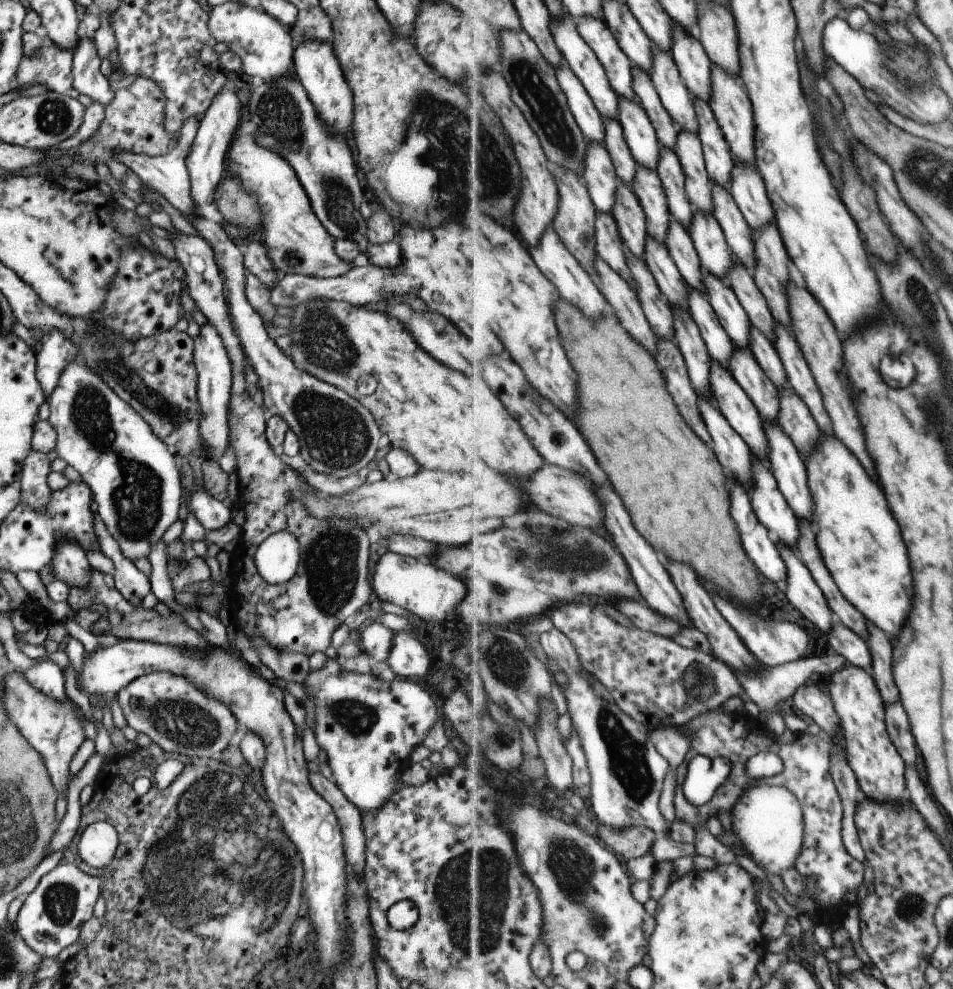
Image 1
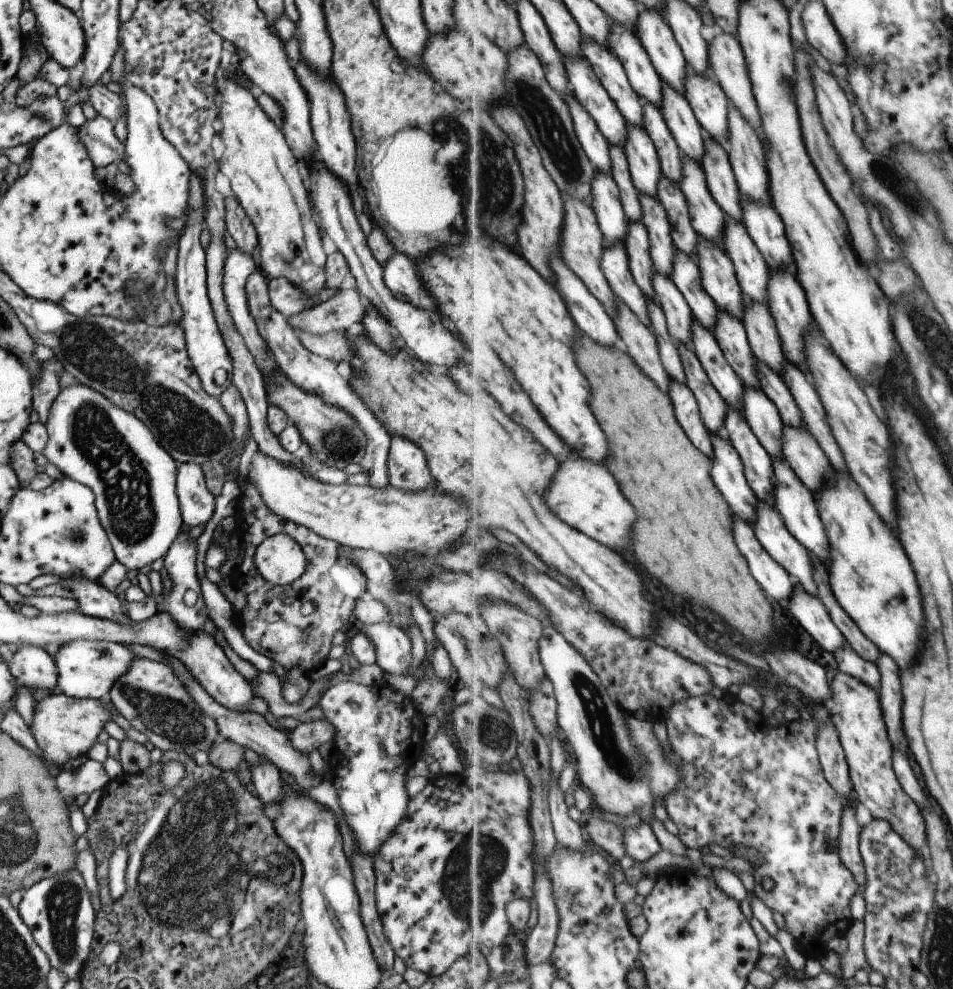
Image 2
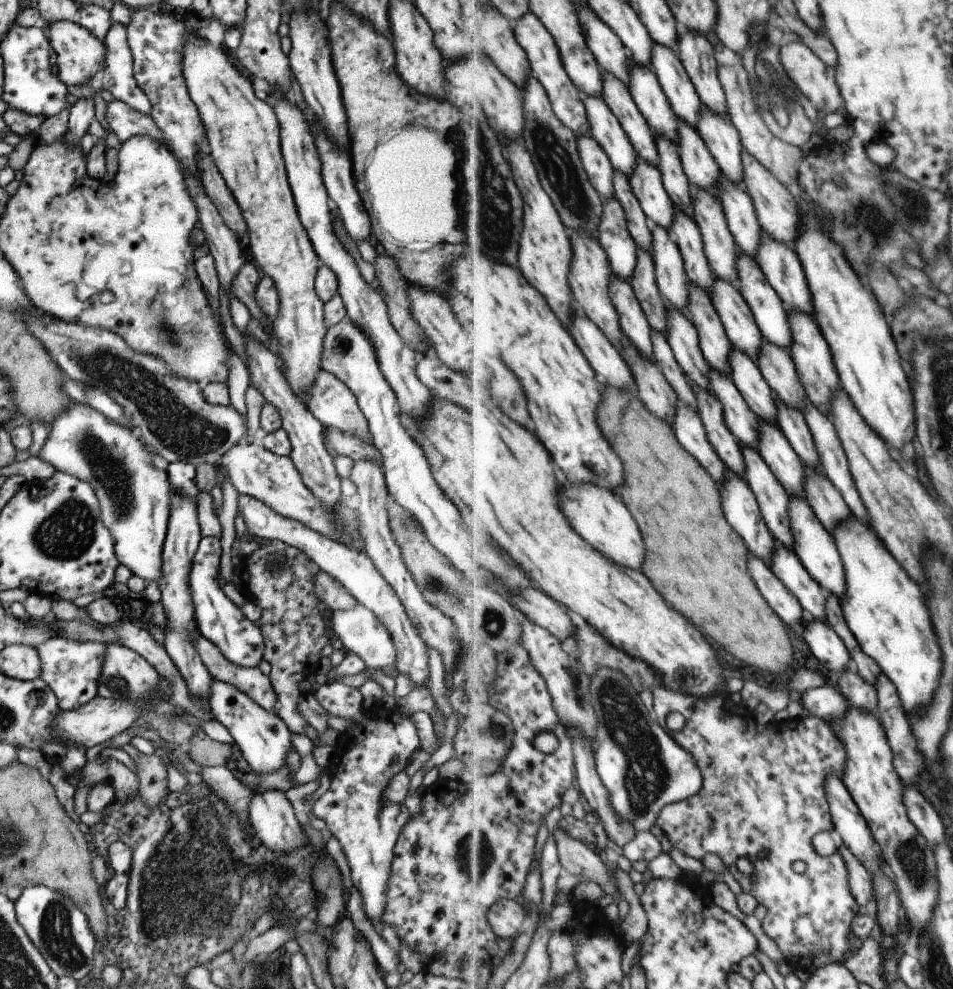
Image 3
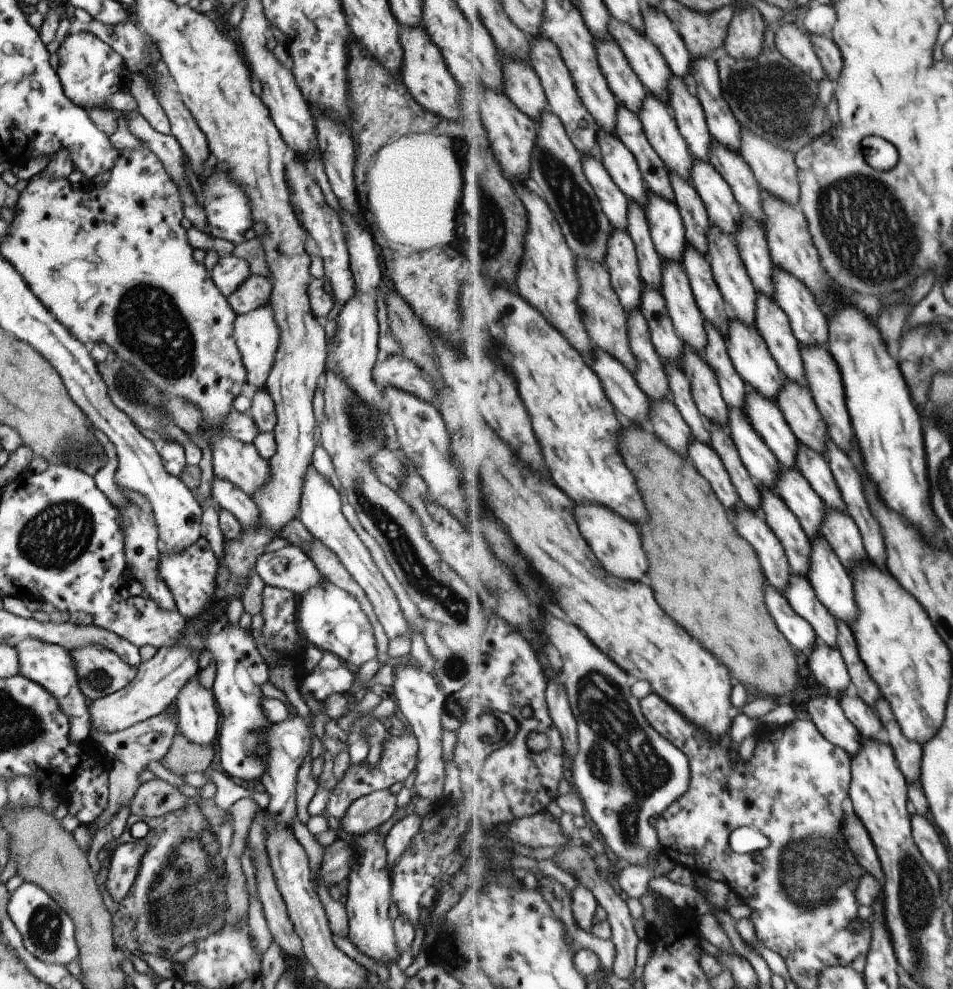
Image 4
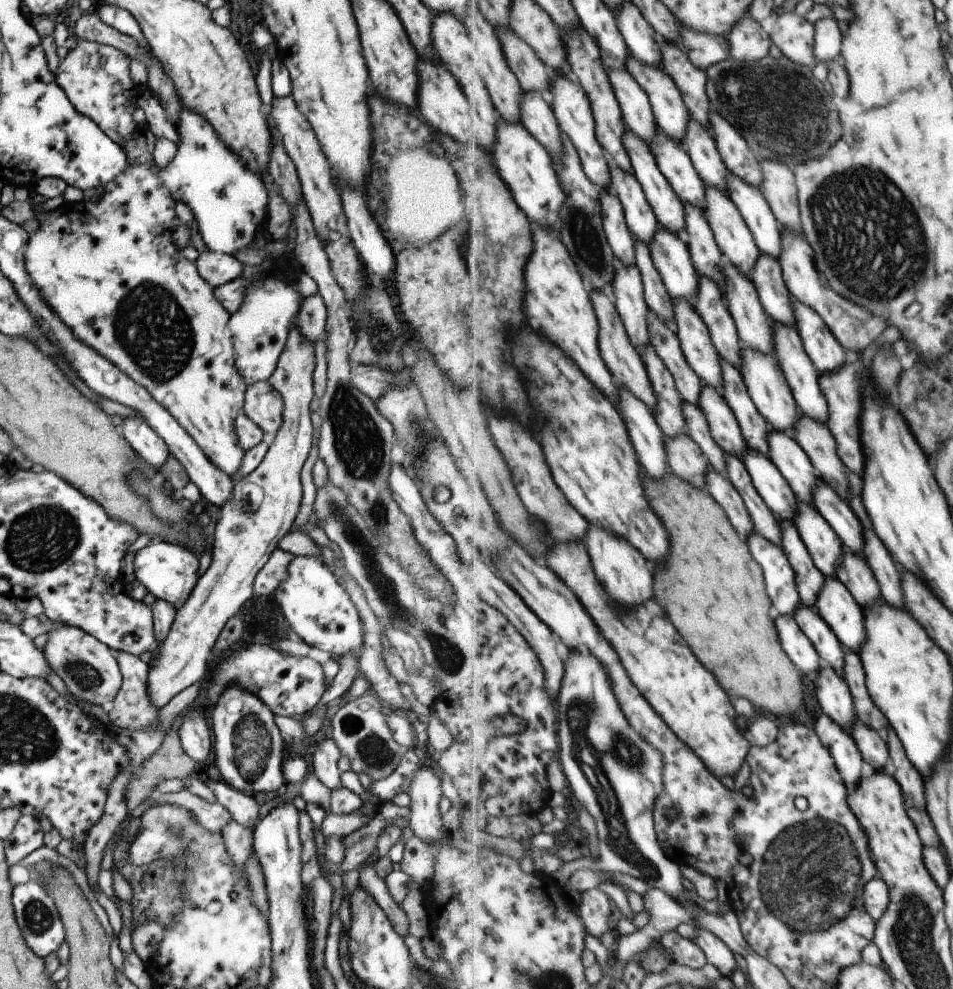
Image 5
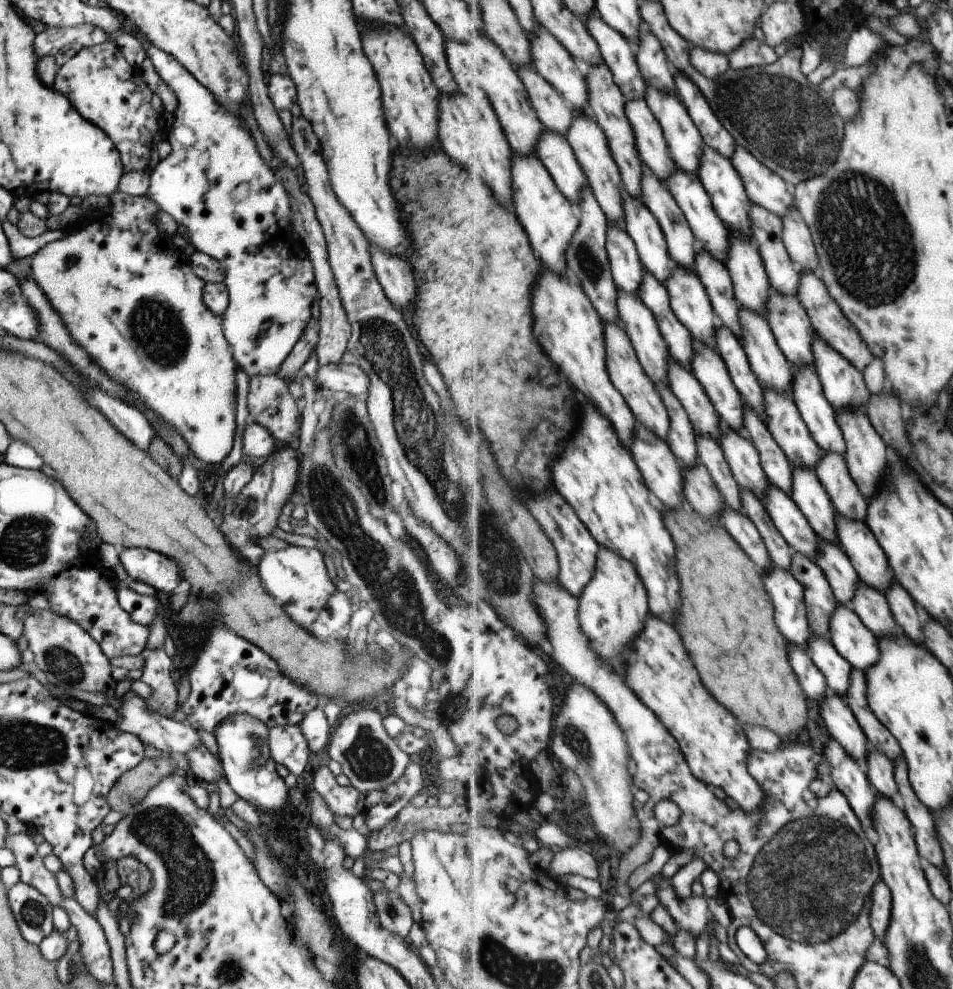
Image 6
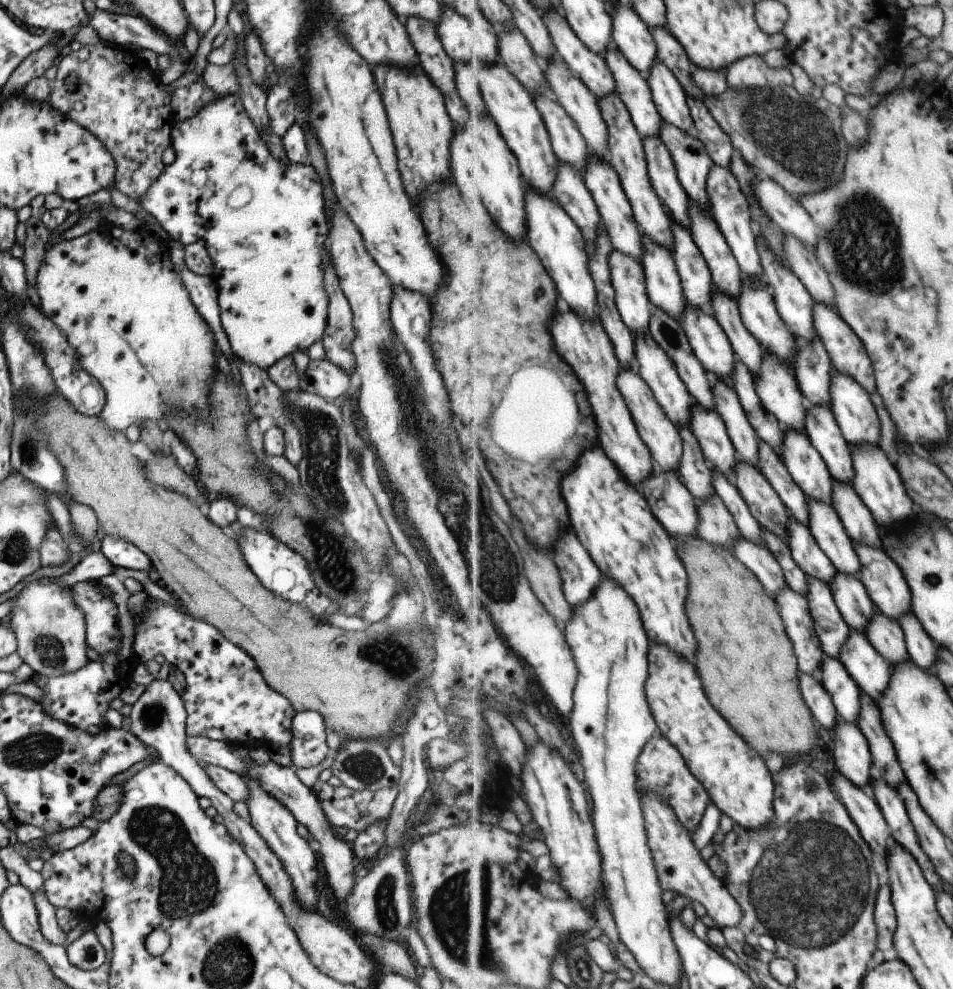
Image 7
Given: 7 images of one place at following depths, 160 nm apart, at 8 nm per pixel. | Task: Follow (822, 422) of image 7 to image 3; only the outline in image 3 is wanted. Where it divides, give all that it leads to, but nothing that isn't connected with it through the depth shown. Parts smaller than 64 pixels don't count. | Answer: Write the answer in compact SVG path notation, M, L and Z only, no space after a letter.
M740 250L739 260L737 260L737 270L739 270L739 276L741 276L739 290L756 316L757 325L764 334L764 339L774 342L792 352L791 345L793 345L794 330L791 330L789 311L784 305L783 300L779 297L779 294L767 281L763 270L761 270L761 266L751 256L747 256L745 252Z

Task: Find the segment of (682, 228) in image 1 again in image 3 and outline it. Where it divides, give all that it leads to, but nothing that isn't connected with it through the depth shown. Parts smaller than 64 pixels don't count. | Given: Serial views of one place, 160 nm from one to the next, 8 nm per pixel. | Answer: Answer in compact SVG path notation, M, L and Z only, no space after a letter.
M691 283L689 312L700 336L701 348L709 366L730 373L730 354L734 346L709 294Z

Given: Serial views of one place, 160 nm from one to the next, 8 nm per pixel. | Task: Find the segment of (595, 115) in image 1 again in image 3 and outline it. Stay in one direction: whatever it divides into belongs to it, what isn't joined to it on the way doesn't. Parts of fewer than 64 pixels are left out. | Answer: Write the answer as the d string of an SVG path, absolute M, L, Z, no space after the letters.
M592 135L578 136L578 146L584 168L601 199L605 202L613 198L617 200L614 184L616 172L607 152Z

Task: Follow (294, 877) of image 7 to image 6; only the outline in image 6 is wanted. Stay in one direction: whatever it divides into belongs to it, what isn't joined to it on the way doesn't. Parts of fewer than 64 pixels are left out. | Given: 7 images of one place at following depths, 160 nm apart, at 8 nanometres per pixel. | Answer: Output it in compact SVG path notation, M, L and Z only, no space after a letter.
M233 713L225 717L211 732L218 746L218 762L222 776L229 788L240 798L264 811L281 810L287 807L288 787L275 771L275 763L268 747L268 728L245 713Z

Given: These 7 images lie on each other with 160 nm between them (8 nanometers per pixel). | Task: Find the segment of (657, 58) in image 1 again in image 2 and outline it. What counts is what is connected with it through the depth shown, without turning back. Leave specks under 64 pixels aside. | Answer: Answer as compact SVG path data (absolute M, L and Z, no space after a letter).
M664 82L664 101L661 109L683 154L699 161L701 165L702 158L707 153L707 142L704 127L697 118L692 103L685 94Z

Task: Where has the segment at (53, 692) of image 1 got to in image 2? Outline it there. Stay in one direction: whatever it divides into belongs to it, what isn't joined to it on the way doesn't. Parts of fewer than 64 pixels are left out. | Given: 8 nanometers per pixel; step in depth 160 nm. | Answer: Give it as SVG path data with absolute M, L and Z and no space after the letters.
M21 645L7 664L10 675L29 689L56 689L54 660L41 647Z

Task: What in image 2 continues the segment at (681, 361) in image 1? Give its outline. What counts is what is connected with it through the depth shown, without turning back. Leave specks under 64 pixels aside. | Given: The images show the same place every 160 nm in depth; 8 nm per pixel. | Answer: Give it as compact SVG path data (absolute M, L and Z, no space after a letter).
M673 378L671 380L670 392L677 410L677 420L685 426L685 432L699 446L699 450L705 450L705 454L714 456L713 434L703 420L696 394L686 382Z

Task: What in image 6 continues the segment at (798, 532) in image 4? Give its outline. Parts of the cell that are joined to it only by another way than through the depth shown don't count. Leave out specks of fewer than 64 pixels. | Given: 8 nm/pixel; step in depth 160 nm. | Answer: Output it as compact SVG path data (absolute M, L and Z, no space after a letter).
M796 552L790 568L804 586L808 619L813 634L830 638L830 618L838 605L837 597L823 569L806 554Z

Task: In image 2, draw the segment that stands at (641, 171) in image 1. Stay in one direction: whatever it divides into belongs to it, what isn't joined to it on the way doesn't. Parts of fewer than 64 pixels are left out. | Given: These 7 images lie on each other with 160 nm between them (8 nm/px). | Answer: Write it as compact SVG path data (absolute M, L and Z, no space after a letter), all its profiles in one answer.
M640 193L643 209L642 221L650 234L650 251L657 271L671 276L676 257L673 227L661 199Z

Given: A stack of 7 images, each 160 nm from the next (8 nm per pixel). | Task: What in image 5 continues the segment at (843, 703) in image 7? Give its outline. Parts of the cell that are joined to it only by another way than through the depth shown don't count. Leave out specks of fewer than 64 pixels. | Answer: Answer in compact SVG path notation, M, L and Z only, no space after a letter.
M803 602L794 617L803 632L817 647L823 665L835 669L839 676L844 676L845 646L833 632L829 623L813 607Z

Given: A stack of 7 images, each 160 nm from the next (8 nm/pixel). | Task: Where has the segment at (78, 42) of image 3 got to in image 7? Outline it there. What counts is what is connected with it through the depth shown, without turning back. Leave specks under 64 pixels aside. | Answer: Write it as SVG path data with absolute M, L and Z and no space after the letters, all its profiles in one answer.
M101 40L81 45L69 54L63 52L57 64L53 90L48 96L50 107L99 139L105 151L113 157L114 187L131 200L137 200L147 191L164 169L161 155L170 146L171 129L176 122L170 109L170 95L165 94L164 87L156 71L147 66L136 50L128 46L103 44Z

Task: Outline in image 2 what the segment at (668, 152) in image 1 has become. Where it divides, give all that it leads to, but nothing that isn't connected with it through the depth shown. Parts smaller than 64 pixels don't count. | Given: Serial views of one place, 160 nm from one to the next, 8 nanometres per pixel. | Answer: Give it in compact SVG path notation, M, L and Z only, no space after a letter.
M663 176L657 194L668 212L677 248L698 262L696 246L699 242L699 234L693 226L688 202L680 184Z

